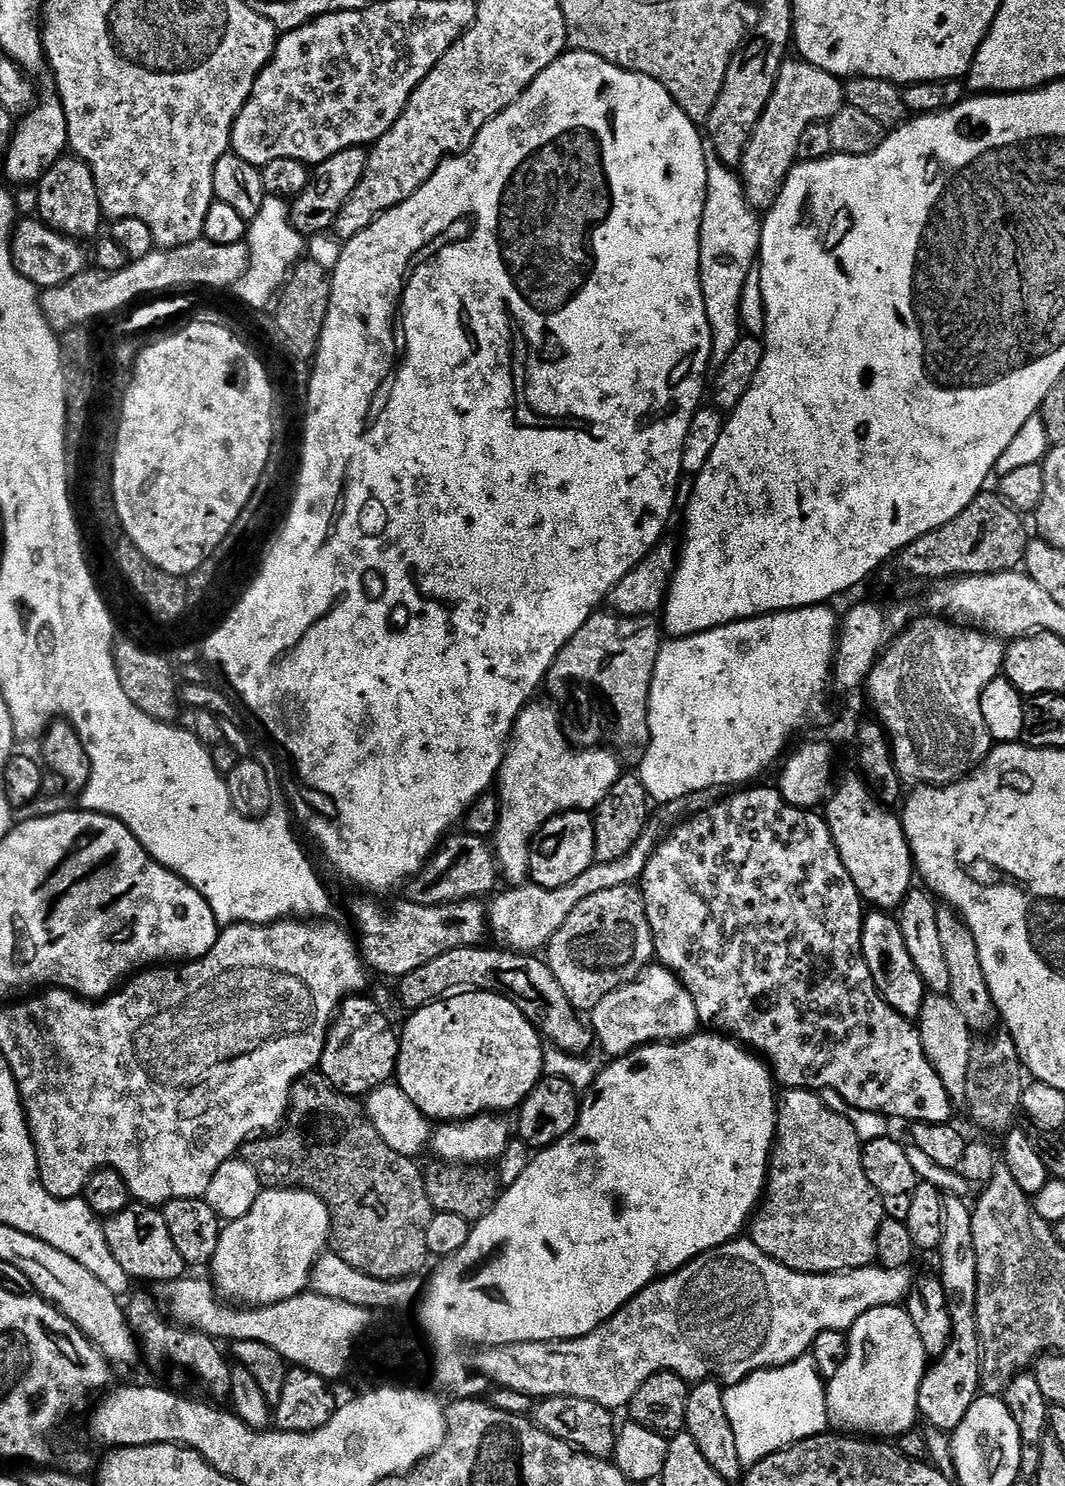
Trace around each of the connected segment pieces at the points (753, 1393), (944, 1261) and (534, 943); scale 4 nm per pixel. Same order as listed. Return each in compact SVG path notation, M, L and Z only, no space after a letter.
M801 1358L781 1368L763 1368L760 1372L750 1373L747 1380L727 1385L724 1388L724 1409L726 1418L734 1430L738 1458L744 1466L762 1462L770 1454L780 1452L800 1440L819 1436L829 1427L826 1384L816 1372L815 1362L811 1358Z
M944 1196L942 1214L942 1242L938 1249L940 1269L938 1275L948 1295L948 1309L952 1319L952 1337L944 1353L935 1357L936 1364L927 1369L918 1390L919 1415L929 1428L949 1434L966 1418L966 1410L980 1392L980 1335L976 1317L976 1291L978 1290L978 1254L974 1250L972 1208L967 1199Z
M695 792L686 798L678 798L669 804L659 805L644 828L644 833L638 838L638 842L634 842L634 846L630 846L630 854L618 858L618 862L606 862L605 864L593 862L586 870L586 874L574 878L574 882L570 882L566 886L543 888L537 884L525 882L519 886L509 887L507 889L509 892L502 893L493 904L490 904L488 927L491 939L496 939L497 941L493 941L501 949L510 952L536 954L547 949L554 934L558 934L562 922L566 922L566 918L570 918L570 914L574 914L574 910L582 902L586 902L586 898L590 898L590 894L602 894L602 890L614 890L623 884L635 885L644 875L646 862L665 833L680 821L707 808L709 804L713 803L713 800L712 792Z

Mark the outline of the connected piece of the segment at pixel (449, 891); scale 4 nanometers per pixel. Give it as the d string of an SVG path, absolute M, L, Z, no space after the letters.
M467 832L456 835L451 835L444 849L425 865L415 880L407 883L405 897L409 903L430 906L481 899L495 888L497 880L500 880L500 871L491 845L481 836Z

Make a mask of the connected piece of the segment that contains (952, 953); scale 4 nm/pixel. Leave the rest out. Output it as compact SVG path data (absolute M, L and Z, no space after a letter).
M947 906L937 907L938 935L942 942L942 951L946 958L946 967L950 973L950 990L947 996L958 1006L962 1018L966 1018L966 1026L970 1026L973 1034L992 1034L1001 1023L1000 1012L996 1009L994 998L990 994L990 986L986 986L986 974L982 974L982 962L978 958L978 942L974 942L974 934L955 910Z

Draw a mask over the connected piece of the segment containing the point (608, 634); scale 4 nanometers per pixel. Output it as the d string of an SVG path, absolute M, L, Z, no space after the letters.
M597 610L592 617L566 642L558 658L550 666L546 692L562 709L562 723L568 741L578 748L611 746L625 765L639 765L648 749L648 703L654 666L662 643L662 628L650 616L618 616L611 610Z

